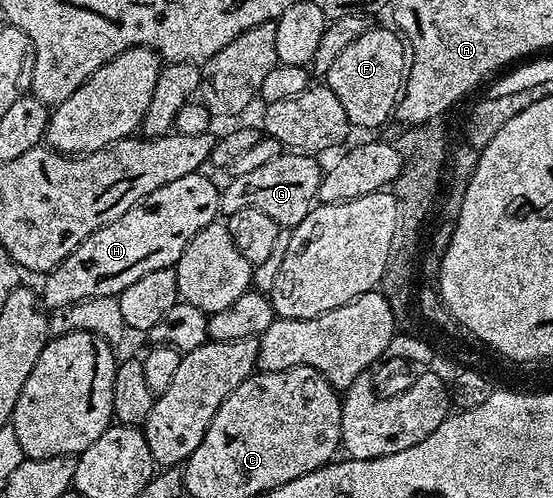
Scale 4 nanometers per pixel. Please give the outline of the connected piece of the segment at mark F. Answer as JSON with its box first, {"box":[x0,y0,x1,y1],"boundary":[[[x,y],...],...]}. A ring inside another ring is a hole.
{"box":[326,26,409,127],"boundary":[[[372,26],[349,49],[343,53],[327,70],[326,86],[341,101],[341,109],[345,109],[347,122],[355,127],[379,127],[388,118],[392,118],[395,105],[405,82],[405,72],[409,66],[409,51],[398,30],[390,26]]]}

